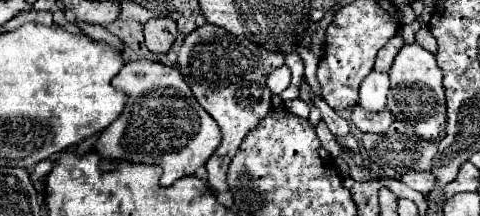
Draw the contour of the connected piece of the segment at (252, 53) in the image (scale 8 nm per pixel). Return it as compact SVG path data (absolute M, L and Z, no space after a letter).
M210 23L198 27L184 39L178 51L180 73L190 85L196 101L210 113L210 117L218 123L222 131L222 143L206 163L208 183L216 193L230 189L226 183L226 169L232 157L238 153L238 147L244 141L244 137L272 109L272 93L266 87L266 77L274 69L282 67L284 59L286 55L266 51L264 47L258 47L248 39L238 39L226 29Z

